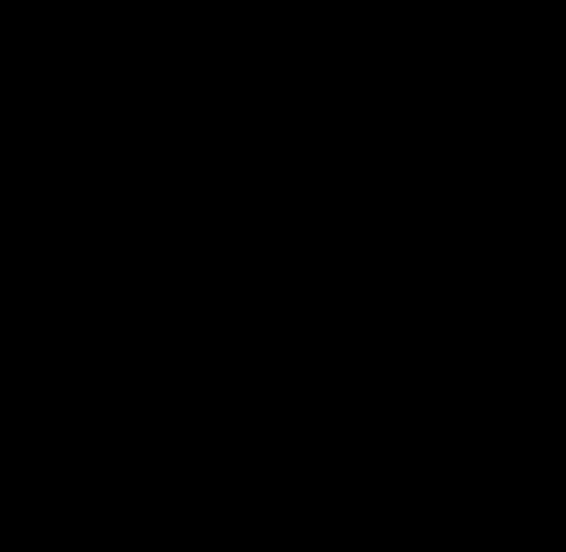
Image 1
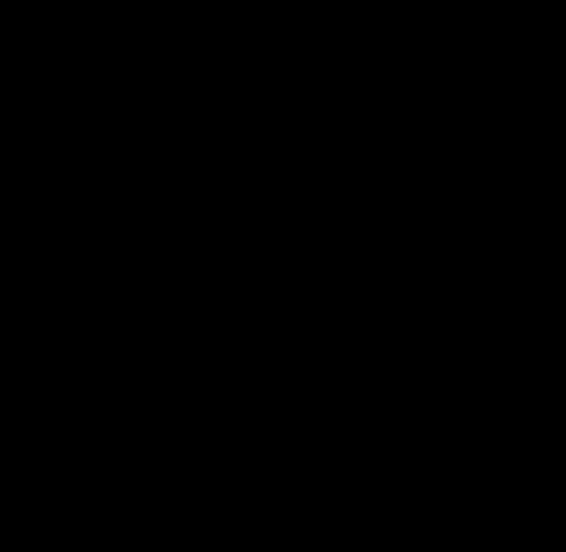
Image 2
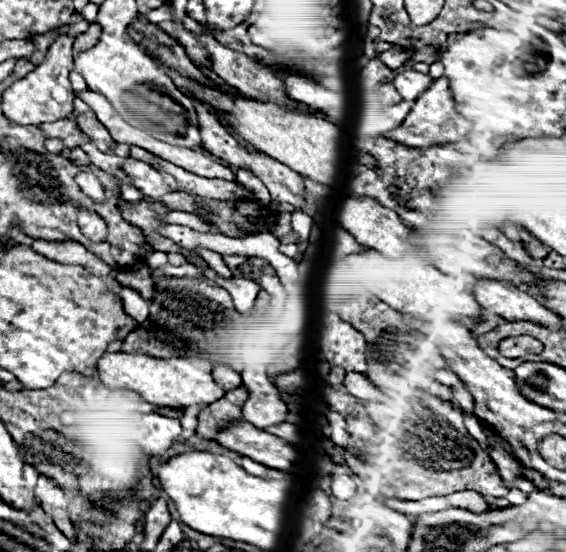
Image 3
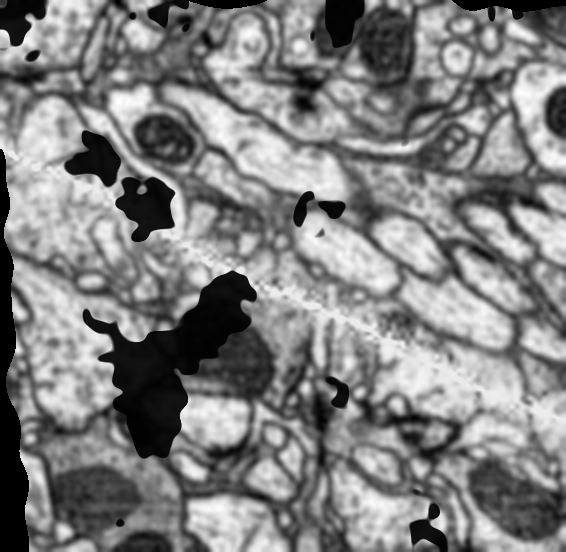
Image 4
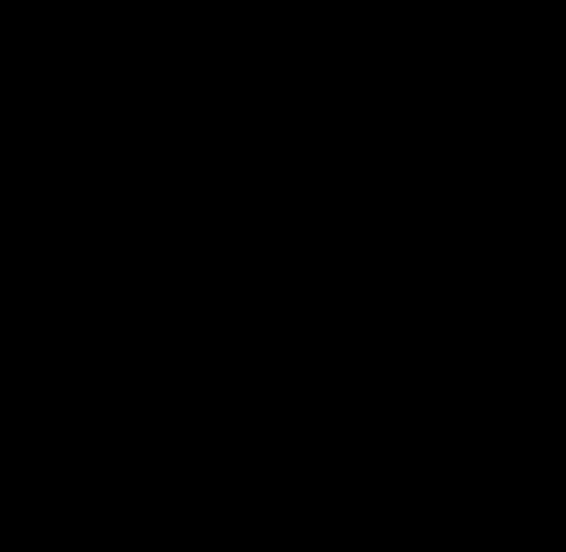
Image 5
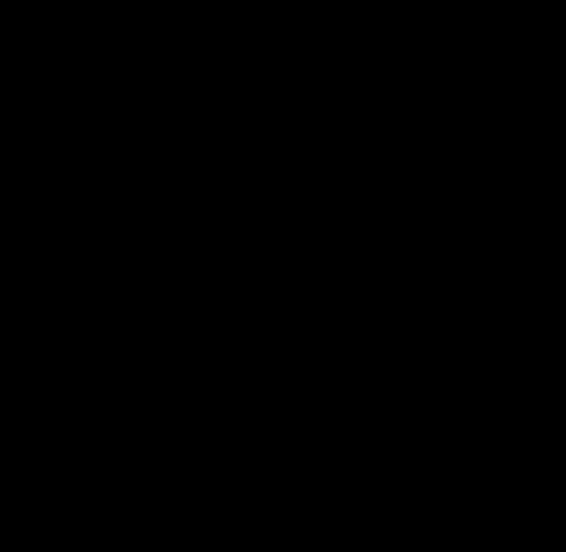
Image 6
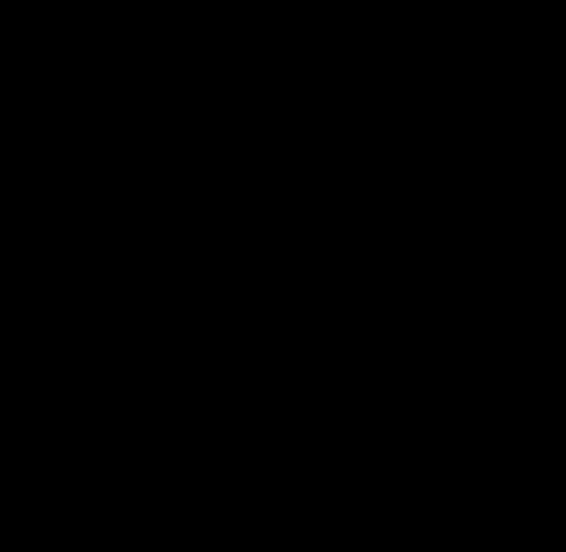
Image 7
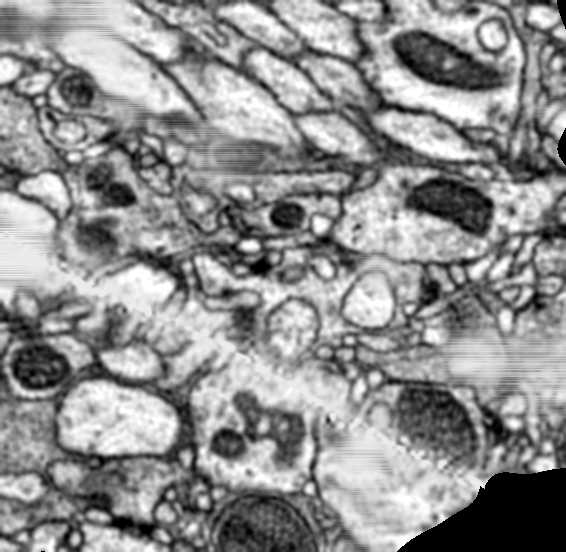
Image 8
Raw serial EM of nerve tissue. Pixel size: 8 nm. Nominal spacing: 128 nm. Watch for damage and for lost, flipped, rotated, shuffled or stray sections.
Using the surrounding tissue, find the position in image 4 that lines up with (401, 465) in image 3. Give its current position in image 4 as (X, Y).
(500, 535)

